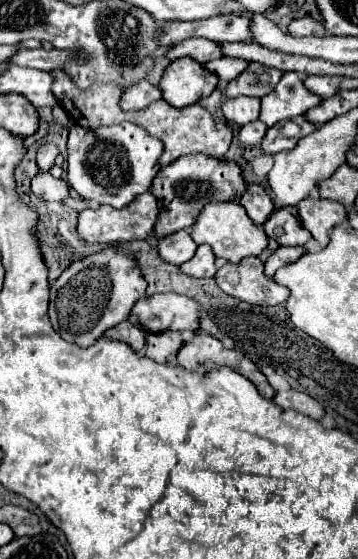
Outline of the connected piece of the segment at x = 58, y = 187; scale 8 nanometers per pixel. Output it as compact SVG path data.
M40 172L32 178L32 192L42 200L64 200L68 196L68 182L56 180L50 172Z

